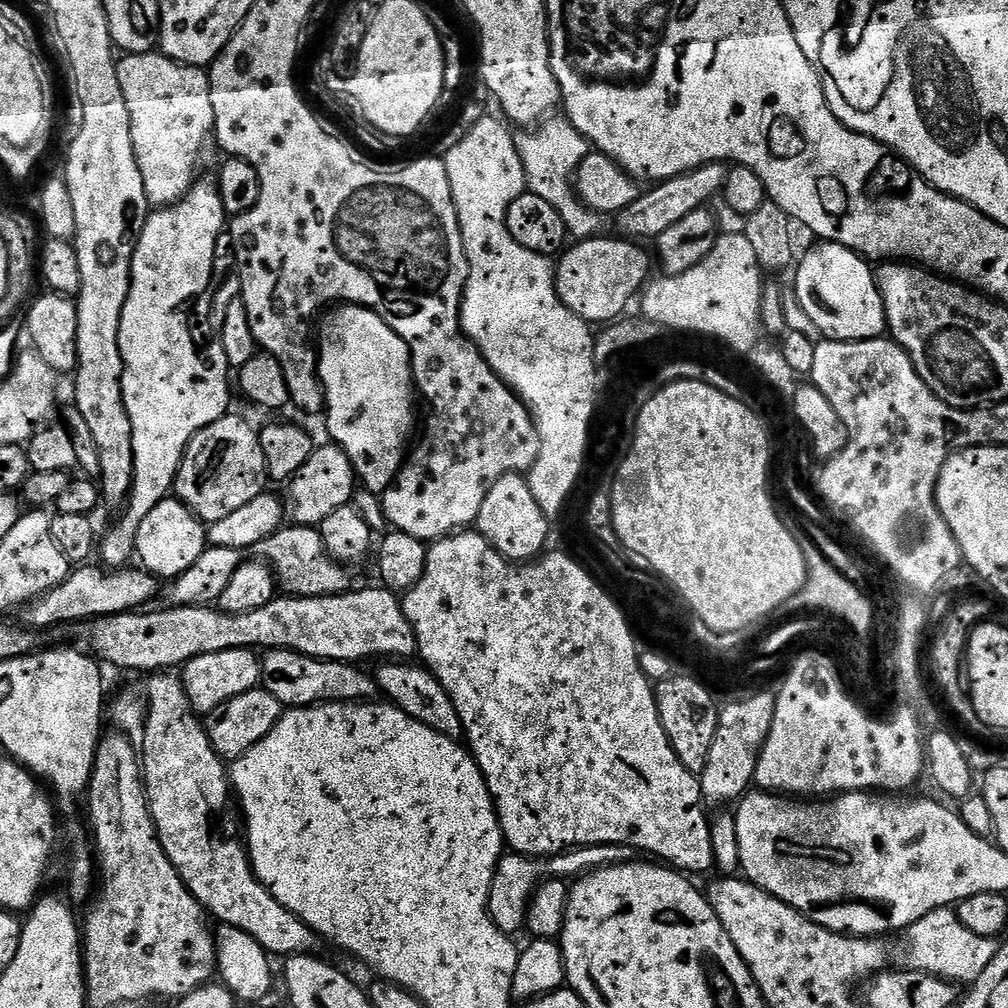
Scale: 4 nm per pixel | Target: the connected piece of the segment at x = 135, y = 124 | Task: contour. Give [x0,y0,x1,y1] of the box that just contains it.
[116,50,216,209]

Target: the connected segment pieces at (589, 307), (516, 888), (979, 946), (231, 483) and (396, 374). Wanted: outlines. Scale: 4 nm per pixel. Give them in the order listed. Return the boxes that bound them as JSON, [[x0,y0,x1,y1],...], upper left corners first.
[[554,234,649,326],[488,844,629,934],[907,908,998,982],[174,414,269,525],[318,304,416,494]]

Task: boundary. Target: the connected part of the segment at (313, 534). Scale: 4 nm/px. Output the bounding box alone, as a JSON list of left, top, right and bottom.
[250,526,353,596]

